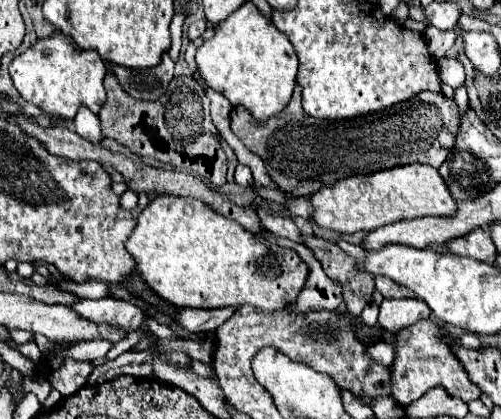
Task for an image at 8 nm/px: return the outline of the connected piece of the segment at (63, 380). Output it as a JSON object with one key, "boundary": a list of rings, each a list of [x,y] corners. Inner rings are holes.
{"boundary":[[[65,358],[65,362],[61,362],[61,366],[57,370],[53,370],[49,382],[63,396],[69,396],[69,394],[73,394],[73,390],[79,390],[81,386],[85,386],[93,368],[95,366],[91,362]]]}

